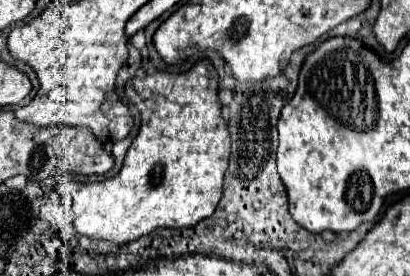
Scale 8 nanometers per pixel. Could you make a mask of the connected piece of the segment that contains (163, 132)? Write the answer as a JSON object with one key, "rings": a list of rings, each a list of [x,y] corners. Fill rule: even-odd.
{"rings":[[[207,58],[195,62],[185,74],[157,72],[153,76],[133,78],[127,82],[125,92],[141,112],[141,128],[129,146],[123,168],[113,178],[75,184],[71,192],[75,230],[93,240],[111,240],[117,244],[137,240],[163,226],[189,228],[211,216],[223,196],[223,176],[231,150],[229,126],[221,114],[217,70]]]}

